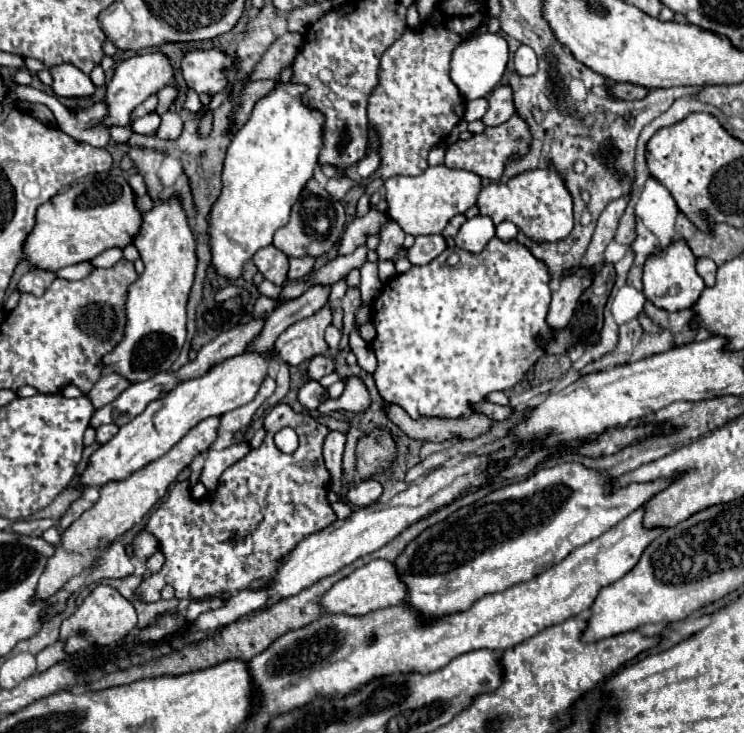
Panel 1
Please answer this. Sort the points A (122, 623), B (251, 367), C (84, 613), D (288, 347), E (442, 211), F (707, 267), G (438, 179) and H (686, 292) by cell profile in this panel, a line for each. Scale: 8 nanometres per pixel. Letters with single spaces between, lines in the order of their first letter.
A C
B
D
E G
F
H

